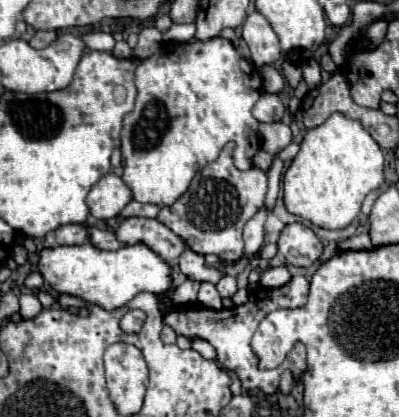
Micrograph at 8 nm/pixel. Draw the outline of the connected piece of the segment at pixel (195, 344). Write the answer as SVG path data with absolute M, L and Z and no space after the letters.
M192 341L192 349L196 349L204 359L216 359L216 349L210 345L210 343L206 343L206 341Z

